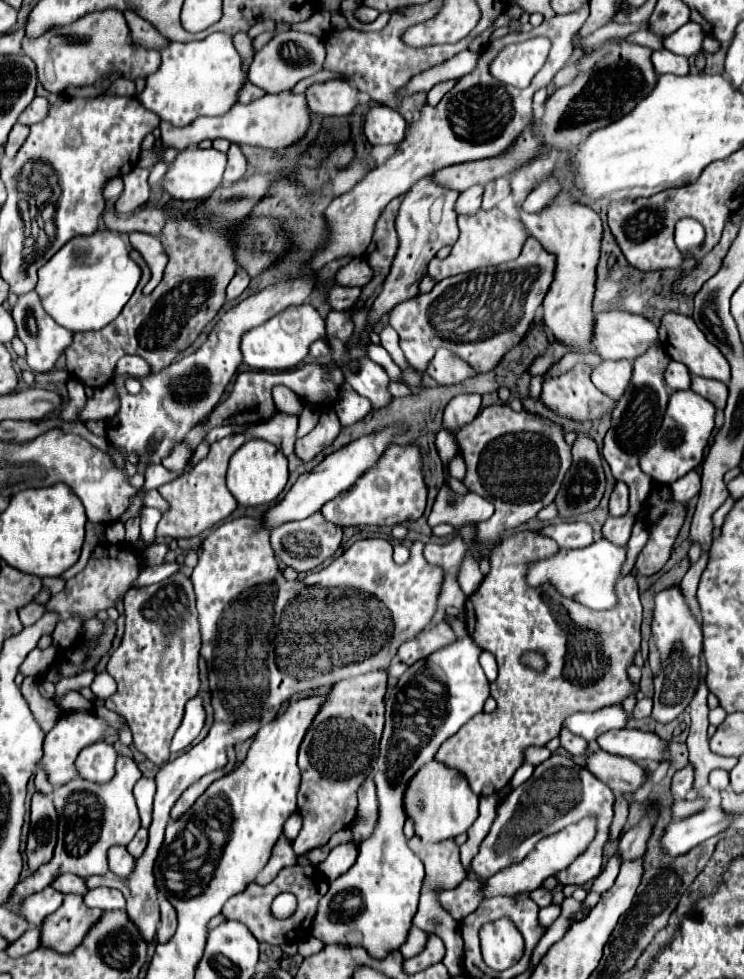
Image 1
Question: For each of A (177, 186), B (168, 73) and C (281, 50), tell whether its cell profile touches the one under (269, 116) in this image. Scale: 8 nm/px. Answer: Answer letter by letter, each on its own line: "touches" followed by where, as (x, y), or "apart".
A: touches (188, 148)
B: touches (202, 115)
C: touches (278, 93)

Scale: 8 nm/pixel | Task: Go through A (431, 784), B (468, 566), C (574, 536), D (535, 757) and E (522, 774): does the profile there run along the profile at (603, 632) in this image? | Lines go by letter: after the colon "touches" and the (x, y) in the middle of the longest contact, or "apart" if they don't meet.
A: touches (461, 774)
B: touches (477, 587)
C: touches (549, 537)
D: touches (530, 746)
E: touches (514, 772)

